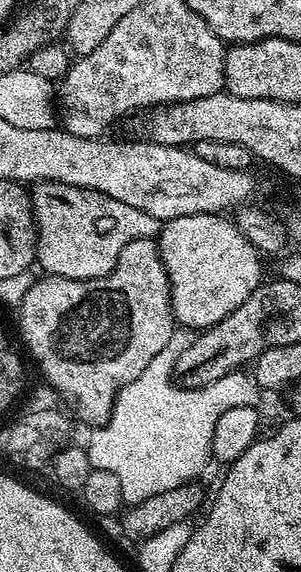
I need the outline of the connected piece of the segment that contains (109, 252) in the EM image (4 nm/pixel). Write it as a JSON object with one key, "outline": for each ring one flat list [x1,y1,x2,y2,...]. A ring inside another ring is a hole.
{"outline":[[36,183,30,188,30,193,31,208,35,214,35,258,38,266,43,266,42,270,49,275,65,277,66,279,100,279,105,277,109,273,113,273,113,269,117,265,117,257,124,255,129,241,155,239,161,226,161,220,157,217,149,217,149,213,143,212,142,209,133,209,133,205,125,205,121,201,113,201,113,197,105,197,105,193,97,193,93,189,81,189,64,183]]}

